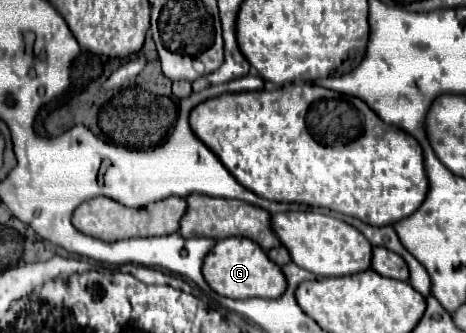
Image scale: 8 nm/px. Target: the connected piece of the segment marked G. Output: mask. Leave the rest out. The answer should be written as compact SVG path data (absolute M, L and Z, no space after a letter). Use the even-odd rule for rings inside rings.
M224 238L214 244L202 264L202 274L208 286L226 298L278 298L286 290L286 278L266 252L250 238Z

